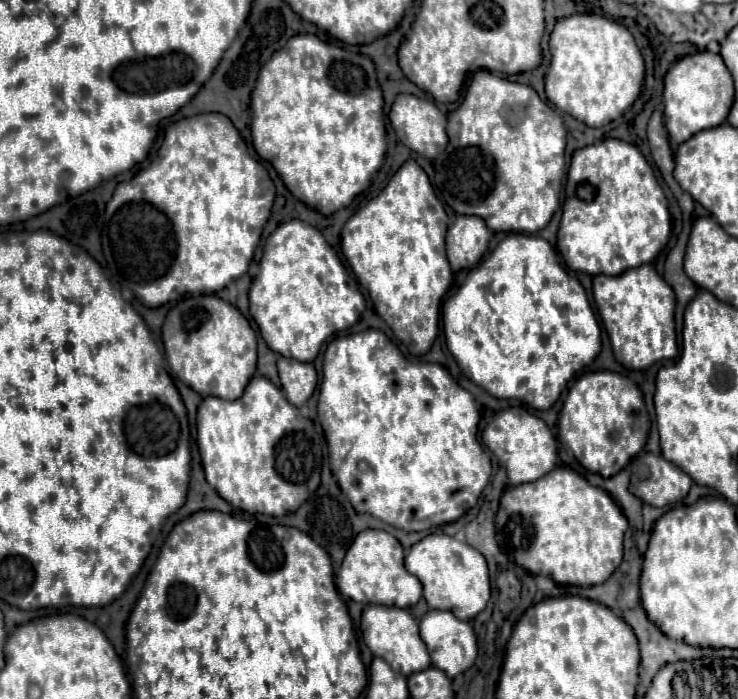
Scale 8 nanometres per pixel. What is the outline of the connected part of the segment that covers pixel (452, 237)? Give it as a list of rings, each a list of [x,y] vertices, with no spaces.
[[[459,215],[447,231],[447,261],[453,271],[473,269],[487,251],[491,231],[475,215]]]

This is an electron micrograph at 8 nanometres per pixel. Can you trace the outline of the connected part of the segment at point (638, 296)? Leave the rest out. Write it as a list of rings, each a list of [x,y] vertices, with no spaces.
[[[653,265],[627,269],[621,275],[593,277],[593,297],[609,335],[615,359],[627,369],[647,369],[659,359],[677,355],[675,337],[675,295],[669,283],[655,271]]]

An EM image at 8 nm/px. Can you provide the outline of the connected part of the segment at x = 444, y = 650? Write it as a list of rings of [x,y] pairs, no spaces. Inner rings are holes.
[[[427,611],[421,619],[421,639],[429,649],[431,665],[445,671],[449,677],[463,673],[477,657],[477,639],[473,627],[467,621],[457,619],[451,611]]]

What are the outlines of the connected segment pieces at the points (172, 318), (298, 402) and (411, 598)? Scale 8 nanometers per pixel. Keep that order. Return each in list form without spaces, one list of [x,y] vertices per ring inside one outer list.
[[[215,295],[179,301],[161,329],[171,371],[199,395],[239,399],[257,365],[257,339],[243,313]]]
[[[279,357],[277,369],[279,369],[279,379],[287,399],[295,407],[301,407],[317,387],[317,371],[313,363],[301,363],[295,359]]]
[[[367,529],[367,531],[361,531],[361,535],[357,535],[357,539],[345,553],[345,559],[337,571],[335,585],[343,597],[359,603],[411,607],[421,597],[419,579],[407,573],[403,567],[401,543],[391,533],[379,531],[379,529]]]

